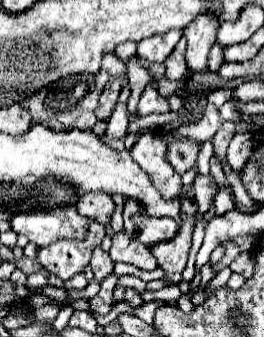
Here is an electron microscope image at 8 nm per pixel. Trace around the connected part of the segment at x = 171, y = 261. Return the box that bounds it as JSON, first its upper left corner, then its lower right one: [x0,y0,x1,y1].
[151,196,197,284]

